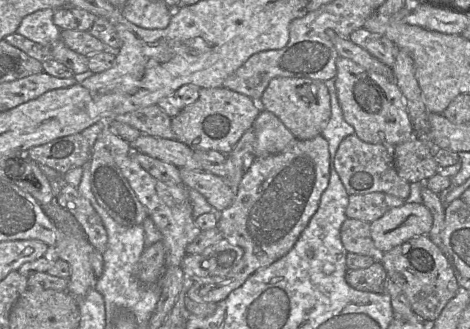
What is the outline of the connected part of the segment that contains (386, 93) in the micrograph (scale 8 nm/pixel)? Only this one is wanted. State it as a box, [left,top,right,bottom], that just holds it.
[334,56,415,146]

